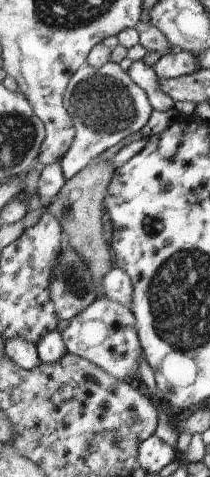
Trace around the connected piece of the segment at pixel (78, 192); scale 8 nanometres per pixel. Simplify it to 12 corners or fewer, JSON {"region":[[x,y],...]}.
{"region":[[91,164],[48,208],[102,278],[113,269],[103,202],[115,168]]}

